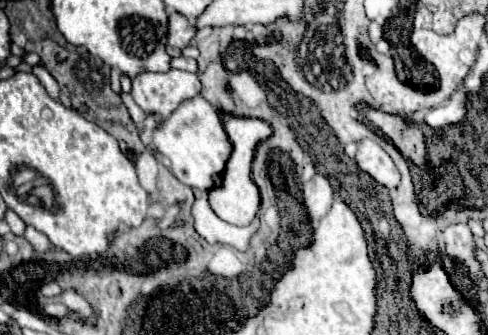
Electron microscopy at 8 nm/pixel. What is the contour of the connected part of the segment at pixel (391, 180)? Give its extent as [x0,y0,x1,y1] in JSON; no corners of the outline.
[353,138,400,190]

